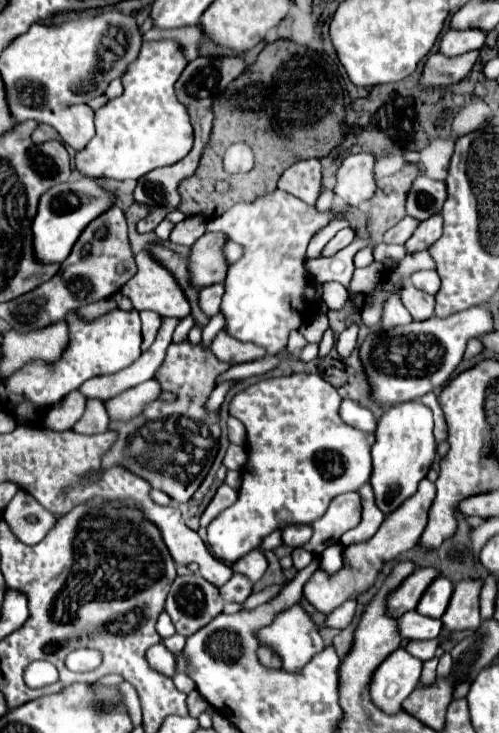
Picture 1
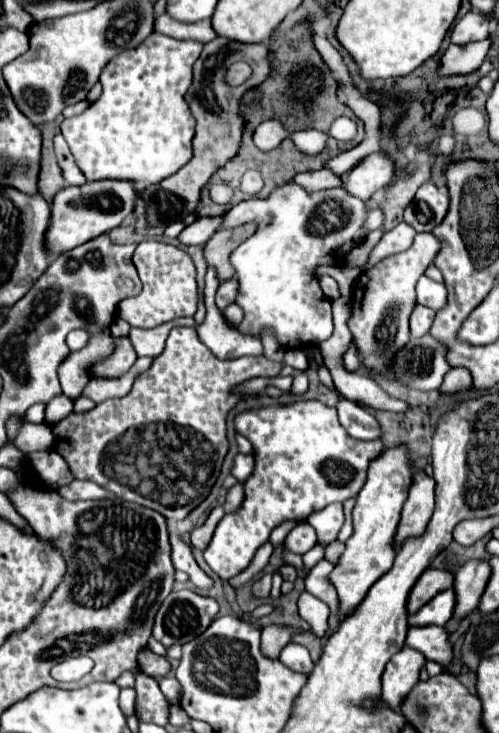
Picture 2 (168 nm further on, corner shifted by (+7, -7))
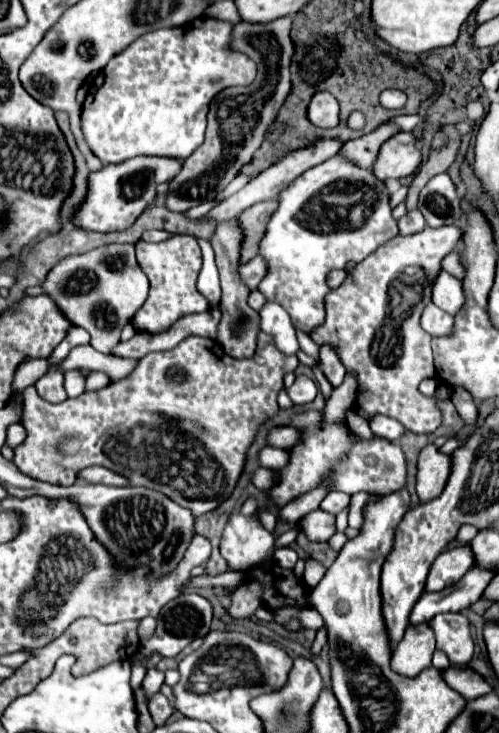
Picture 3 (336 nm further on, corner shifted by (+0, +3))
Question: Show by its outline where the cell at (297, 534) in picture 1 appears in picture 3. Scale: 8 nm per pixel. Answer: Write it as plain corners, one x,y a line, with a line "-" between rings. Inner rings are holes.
314,510
300,520
300,528
312,542
326,542
334,534
334,516
324,510

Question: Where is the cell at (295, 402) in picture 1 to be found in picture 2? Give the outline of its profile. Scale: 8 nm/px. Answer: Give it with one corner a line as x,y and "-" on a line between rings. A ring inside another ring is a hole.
317,400
243,412
235,418
235,428
239,434
247,436
255,448
255,470
245,482
245,500
241,508
235,514
225,514
221,518
211,538
211,544
203,552
205,562
221,580
229,580
241,574
251,564
257,548
269,540
269,534
277,524
285,520
303,522
315,510
321,510
333,502
345,502
349,498
355,498
365,484
369,464
385,450
385,446
381,446
381,440
363,442
351,438
339,424
337,410

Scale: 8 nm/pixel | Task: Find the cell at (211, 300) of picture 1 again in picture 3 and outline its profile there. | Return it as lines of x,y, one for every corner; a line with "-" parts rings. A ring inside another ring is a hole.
256,256
248,264
242,264
240,266
240,280
250,290
256,290
262,278
264,278
264,260
260,260
260,256

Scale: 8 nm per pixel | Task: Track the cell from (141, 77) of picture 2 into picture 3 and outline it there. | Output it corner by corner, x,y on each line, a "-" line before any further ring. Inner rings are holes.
196,18
188,26
160,28
142,34
126,50
116,54
90,86
82,104
80,124
88,148
104,164
118,164
136,156
168,156
186,160
204,142
208,104
226,86
248,86
256,78
256,62
242,52
228,50
232,24
212,18

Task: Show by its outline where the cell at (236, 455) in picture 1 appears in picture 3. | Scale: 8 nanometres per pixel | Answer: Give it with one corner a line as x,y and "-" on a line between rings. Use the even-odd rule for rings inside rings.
264,446
260,452
258,452
258,462
260,466
264,468
272,468
272,470
278,470
282,468
286,462
288,462
288,454
280,448
272,448
272,446

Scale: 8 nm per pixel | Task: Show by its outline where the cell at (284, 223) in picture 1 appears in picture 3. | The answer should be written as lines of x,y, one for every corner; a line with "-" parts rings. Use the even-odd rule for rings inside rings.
334,156
292,180
278,196
278,208
272,214
266,232
258,244
258,256
268,264
268,272
260,282
258,290
268,302
278,302
292,318
292,326
306,334
312,334
324,324
324,298
330,292
326,284
328,272
334,269
345,270
346,262
362,262
366,256
376,252
382,244
398,234
396,220
392,218
392,208
388,206
388,192
384,182
372,176
370,168
358,168
342,156

